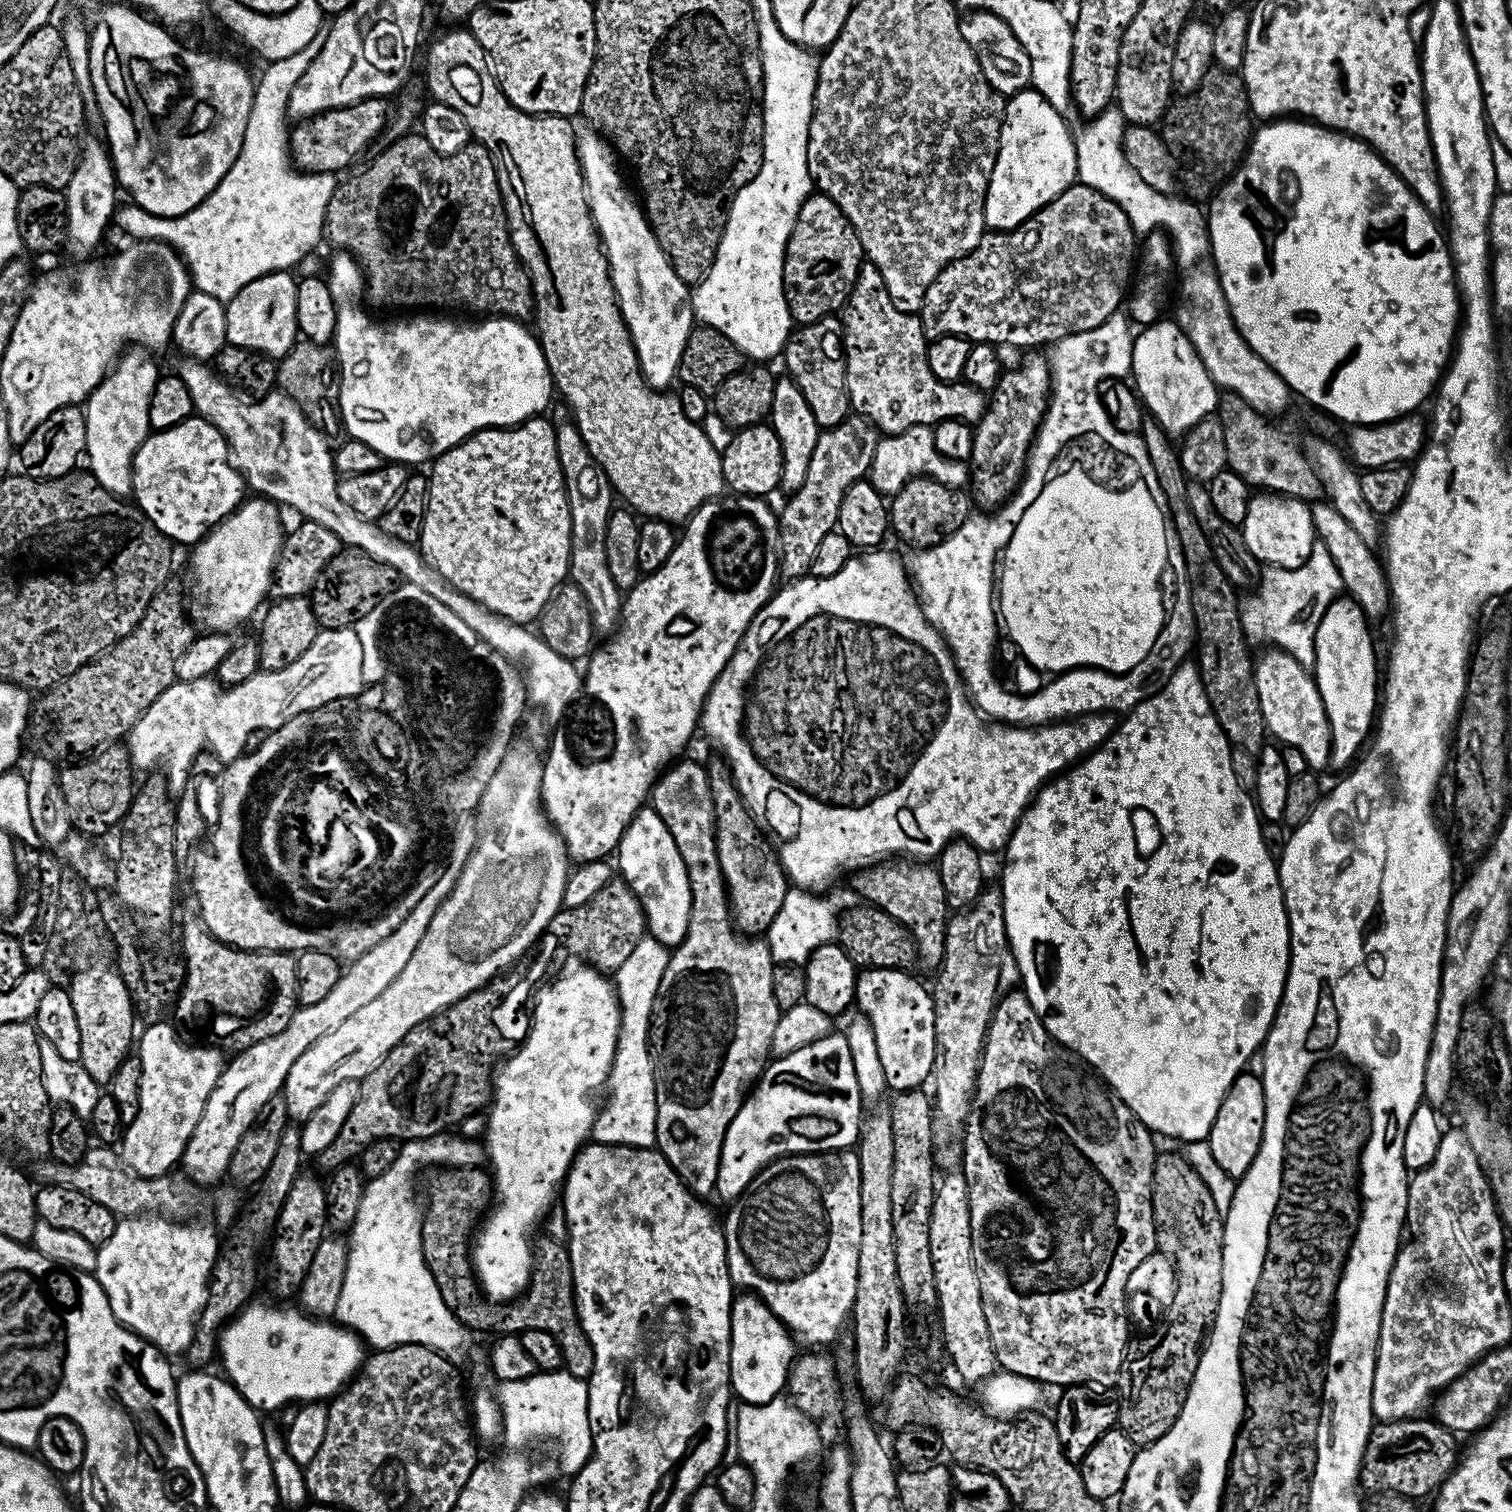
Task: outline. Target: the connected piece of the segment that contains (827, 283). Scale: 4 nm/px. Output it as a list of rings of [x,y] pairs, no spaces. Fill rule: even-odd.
[[[810,195],[798,210],[798,218],[784,251],[784,297],[795,319],[800,322],[819,320],[822,316],[840,310],[836,308],[842,307],[844,303],[849,303],[852,288],[861,275],[860,260],[864,259],[864,247],[861,246],[858,234],[846,214],[842,214],[840,207],[828,196]]]

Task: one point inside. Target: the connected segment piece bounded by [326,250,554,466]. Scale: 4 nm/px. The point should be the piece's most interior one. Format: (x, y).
(409, 391)

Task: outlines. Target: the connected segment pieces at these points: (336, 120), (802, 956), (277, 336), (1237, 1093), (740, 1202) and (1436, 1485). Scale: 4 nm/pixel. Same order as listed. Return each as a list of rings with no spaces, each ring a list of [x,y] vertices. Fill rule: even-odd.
[[[383,96],[366,98],[349,108],[335,108],[329,112],[320,112],[316,116],[316,124],[306,118],[306,126],[302,130],[295,127],[290,132],[290,155],[297,169],[305,172],[330,172],[340,174],[340,171],[367,146],[371,140],[380,136],[380,131],[390,124],[388,116],[389,101]]]
[[[795,886],[789,887],[786,898],[782,902],[782,910],[774,918],[774,922],[768,927],[766,943],[772,955],[773,961],[780,966],[803,966],[807,964],[810,954],[818,950],[818,946],[831,944],[838,936],[838,915],[836,908],[828,900],[823,900],[823,895],[813,894],[811,891]]]
[[[291,271],[267,272],[262,278],[244,284],[234,298],[227,301],[224,310],[226,322],[226,341],[234,346],[242,346],[246,350],[254,350],[263,356],[279,358],[292,351],[292,345],[297,343],[298,329],[296,326],[296,285],[297,277]]]
[[[1245,1070],[1234,1078],[1230,1090],[1222,1098],[1222,1106],[1218,1106],[1218,1114],[1214,1118],[1214,1126],[1206,1141],[1212,1160],[1228,1176],[1239,1178],[1245,1176],[1254,1162],[1264,1137],[1266,1122],[1266,1094],[1264,1082],[1259,1075]]]
[[[837,1150],[815,1154],[789,1154],[766,1165],[756,1175],[748,1188],[736,1197],[728,1217],[722,1220],[722,1231],[728,1255],[728,1273],[733,1285],[745,1293],[758,1296],[760,1301],[784,1323],[789,1333],[801,1336],[808,1344],[828,1344],[840,1332],[840,1327],[849,1323],[852,1303],[858,1286],[858,1242],[862,1238],[862,1190],[860,1189],[860,1167],[855,1151]]]
[[[1409,1418],[1406,1420],[1389,1420],[1387,1422],[1380,1422],[1375,1425],[1368,1439],[1368,1445],[1364,1451],[1364,1460],[1360,1463],[1360,1479],[1358,1481],[1359,1487],[1363,1489],[1365,1493],[1368,1492],[1384,1492],[1380,1494],[1391,1494],[1393,1496],[1399,1496],[1401,1498],[1417,1498],[1416,1496],[1428,1496],[1431,1497],[1439,1488],[1444,1484],[1444,1480],[1452,1473],[1458,1463],[1458,1451],[1456,1452],[1456,1440],[1457,1437],[1449,1428],[1443,1428],[1441,1424],[1437,1424],[1435,1419],[1428,1418],[1428,1420],[1420,1420],[1424,1418]]]

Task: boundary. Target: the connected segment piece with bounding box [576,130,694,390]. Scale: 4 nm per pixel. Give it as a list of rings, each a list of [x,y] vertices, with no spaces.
[[[595,130],[580,132],[576,142],[576,153],[580,159],[580,169],[584,172],[584,188],[588,191],[588,210],[592,213],[592,221],[596,223],[596,230],[600,234],[600,243],[604,249],[604,256],[608,259],[608,274],[612,277],[612,285],[616,291],[616,300],[620,303],[620,313],[632,335],[632,345],[640,363],[640,372],[648,381],[651,388],[667,389],[671,380],[677,379],[680,370],[682,350],[686,346],[686,338],[694,327],[694,313],[690,299],[690,288],[674,274],[674,266],[666,258],[658,238],[652,233],[652,226],[641,201],[635,195],[628,193],[620,172],[616,169],[618,163],[613,149],[608,142]]]

